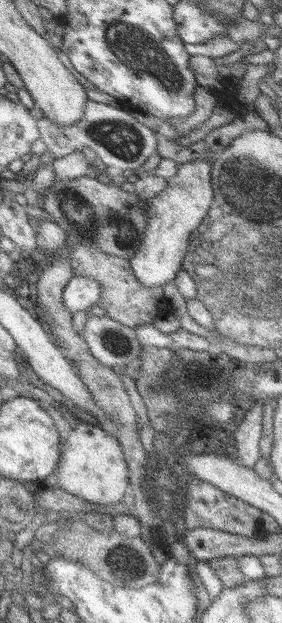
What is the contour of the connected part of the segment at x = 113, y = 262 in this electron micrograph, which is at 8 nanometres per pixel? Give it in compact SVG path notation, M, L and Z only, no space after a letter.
M83 243L69 245L67 254L73 275L87 277L98 284L100 295L97 306L110 320L134 329L156 319L164 319L165 314L171 313L172 306L165 299L162 287L142 287L132 273L129 260L100 253Z

